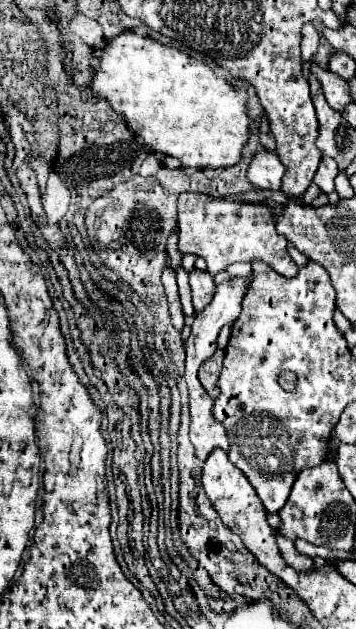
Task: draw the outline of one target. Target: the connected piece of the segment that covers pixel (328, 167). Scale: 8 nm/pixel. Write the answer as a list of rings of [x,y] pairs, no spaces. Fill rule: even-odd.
[[[322,156],[320,166],[316,170],[316,176],[314,176],[314,182],[320,186],[322,192],[330,194],[330,192],[334,192],[334,178],[336,178],[336,174],[338,174],[338,166],[334,164],[334,160],[328,158],[328,156]]]

